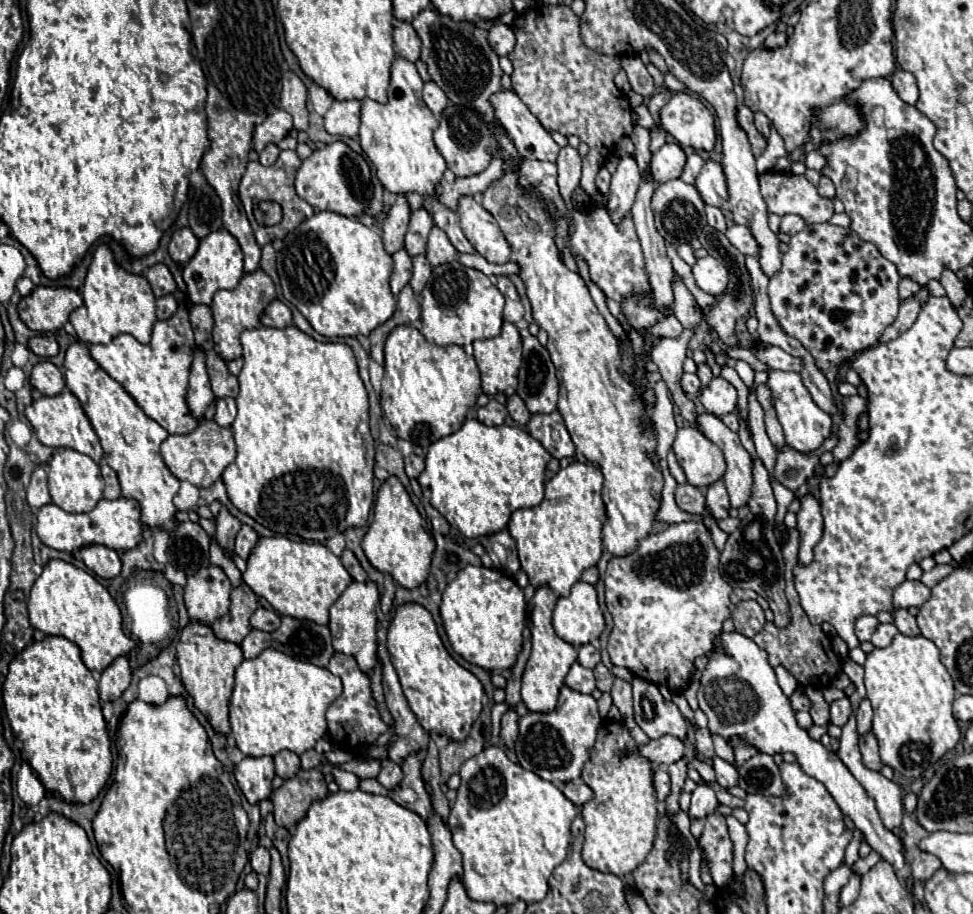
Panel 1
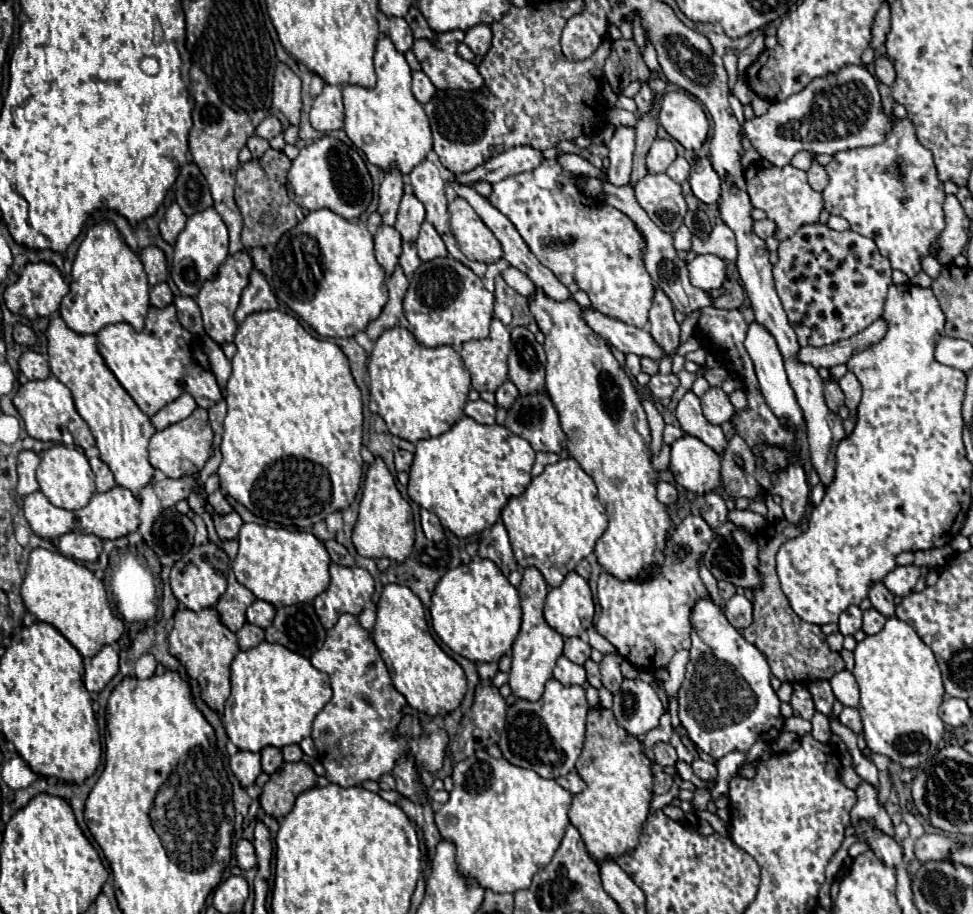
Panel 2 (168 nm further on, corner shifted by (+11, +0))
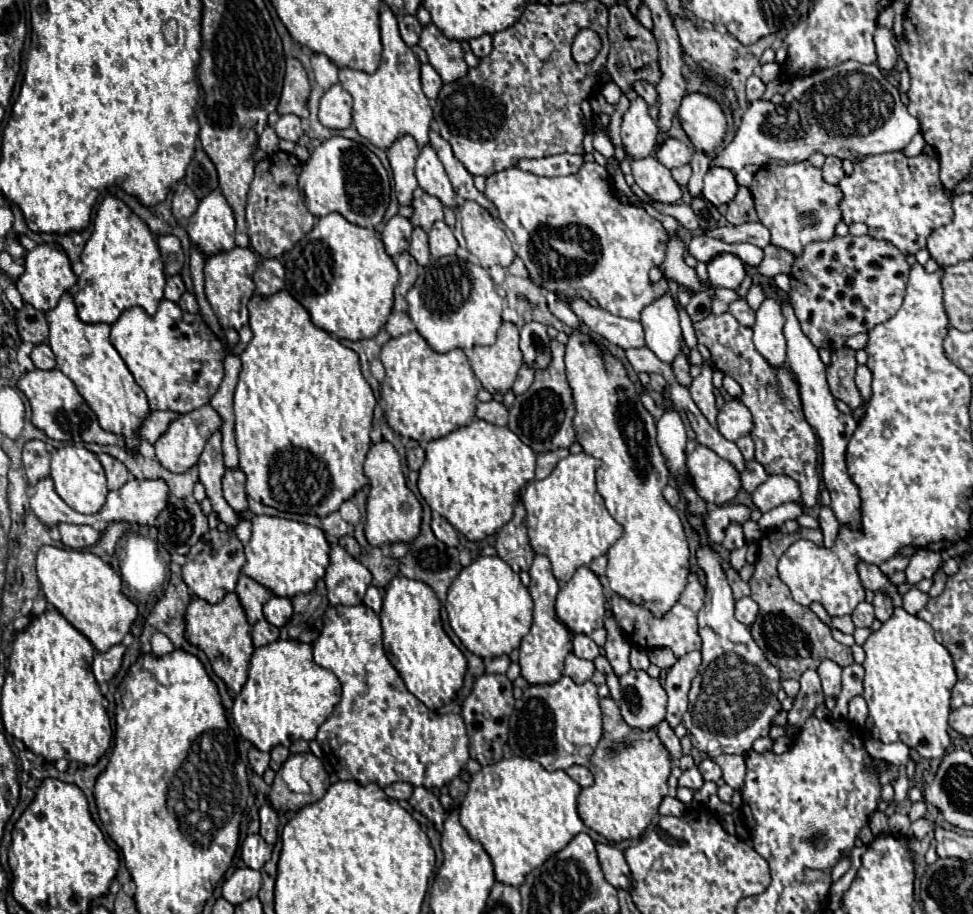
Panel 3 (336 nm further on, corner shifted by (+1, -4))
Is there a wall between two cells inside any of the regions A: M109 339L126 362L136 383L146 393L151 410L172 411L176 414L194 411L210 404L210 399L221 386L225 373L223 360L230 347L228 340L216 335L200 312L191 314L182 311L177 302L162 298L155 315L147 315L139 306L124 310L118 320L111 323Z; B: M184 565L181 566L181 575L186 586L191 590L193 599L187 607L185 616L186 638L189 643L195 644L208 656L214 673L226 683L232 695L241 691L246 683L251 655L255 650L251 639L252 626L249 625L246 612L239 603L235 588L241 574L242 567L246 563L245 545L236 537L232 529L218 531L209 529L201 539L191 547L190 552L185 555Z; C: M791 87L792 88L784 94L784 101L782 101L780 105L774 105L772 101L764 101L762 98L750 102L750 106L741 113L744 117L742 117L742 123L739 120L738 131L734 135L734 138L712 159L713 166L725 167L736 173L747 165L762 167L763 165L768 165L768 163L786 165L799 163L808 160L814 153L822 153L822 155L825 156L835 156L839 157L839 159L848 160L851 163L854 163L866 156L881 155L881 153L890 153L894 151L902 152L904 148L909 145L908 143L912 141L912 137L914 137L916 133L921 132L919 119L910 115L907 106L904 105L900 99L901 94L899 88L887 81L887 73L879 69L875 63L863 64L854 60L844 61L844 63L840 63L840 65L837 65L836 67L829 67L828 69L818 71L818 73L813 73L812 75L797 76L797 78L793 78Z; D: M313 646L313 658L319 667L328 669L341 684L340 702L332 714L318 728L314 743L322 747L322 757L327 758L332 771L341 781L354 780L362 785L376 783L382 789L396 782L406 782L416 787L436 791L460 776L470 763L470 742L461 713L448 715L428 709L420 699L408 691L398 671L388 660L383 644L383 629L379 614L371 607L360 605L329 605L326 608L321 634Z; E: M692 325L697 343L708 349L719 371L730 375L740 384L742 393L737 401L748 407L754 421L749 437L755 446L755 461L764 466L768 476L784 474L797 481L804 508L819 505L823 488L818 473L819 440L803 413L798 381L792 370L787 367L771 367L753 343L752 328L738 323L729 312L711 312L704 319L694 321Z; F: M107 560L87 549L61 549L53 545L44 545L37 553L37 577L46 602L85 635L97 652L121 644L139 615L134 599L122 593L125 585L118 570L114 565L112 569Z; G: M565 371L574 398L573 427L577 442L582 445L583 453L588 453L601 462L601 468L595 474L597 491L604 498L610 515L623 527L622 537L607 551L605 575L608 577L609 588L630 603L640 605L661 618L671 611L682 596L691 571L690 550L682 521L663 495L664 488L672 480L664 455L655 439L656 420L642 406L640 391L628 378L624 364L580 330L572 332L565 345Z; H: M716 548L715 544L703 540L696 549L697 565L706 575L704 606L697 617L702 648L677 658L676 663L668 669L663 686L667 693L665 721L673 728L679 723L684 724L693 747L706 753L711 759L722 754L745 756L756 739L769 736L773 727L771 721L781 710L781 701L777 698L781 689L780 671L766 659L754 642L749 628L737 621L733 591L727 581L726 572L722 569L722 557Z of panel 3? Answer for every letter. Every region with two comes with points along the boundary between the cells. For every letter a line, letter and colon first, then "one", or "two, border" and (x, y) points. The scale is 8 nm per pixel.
A: one
B: two, border (234, 592), (227, 593), (213, 603), (207, 602), (195, 595), (193, 596)
C: one
D: one
E: one
F: one
G: one
H: two, border (701, 650), (701, 661), (690, 683), (687, 709), (681, 716), (681, 722)

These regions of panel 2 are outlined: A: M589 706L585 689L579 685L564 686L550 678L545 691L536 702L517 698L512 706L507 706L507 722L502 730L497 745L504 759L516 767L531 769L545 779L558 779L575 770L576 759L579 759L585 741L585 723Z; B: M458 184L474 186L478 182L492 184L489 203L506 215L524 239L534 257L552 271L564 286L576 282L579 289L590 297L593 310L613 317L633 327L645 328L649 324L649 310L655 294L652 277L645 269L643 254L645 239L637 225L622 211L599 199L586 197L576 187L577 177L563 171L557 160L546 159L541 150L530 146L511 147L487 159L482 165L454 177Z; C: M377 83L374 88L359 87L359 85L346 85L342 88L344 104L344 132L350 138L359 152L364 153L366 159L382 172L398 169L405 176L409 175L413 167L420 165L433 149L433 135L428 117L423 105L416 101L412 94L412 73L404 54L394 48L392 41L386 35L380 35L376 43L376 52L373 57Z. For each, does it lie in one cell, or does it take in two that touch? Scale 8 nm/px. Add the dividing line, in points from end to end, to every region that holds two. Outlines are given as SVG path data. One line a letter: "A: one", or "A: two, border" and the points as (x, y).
A: one
B: two, border (545, 158), (534, 168), (511, 174), (492, 184)
C: one

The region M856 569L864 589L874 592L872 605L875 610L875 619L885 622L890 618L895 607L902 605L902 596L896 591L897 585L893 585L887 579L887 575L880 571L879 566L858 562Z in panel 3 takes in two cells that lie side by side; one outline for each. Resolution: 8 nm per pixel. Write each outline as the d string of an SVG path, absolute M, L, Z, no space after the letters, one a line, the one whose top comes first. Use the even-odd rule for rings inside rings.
M858 562L856 565L857 574L860 578L860 583L864 586L864 589L870 591L882 591L883 593L890 594L895 607L901 607L902 596L897 593L897 585L893 585L887 579L887 575L880 571L879 566L866 562Z
M882 591L874 592L872 605L875 610L875 619L879 619L880 622L885 622L886 619L890 618L895 609L890 594L883 593Z

